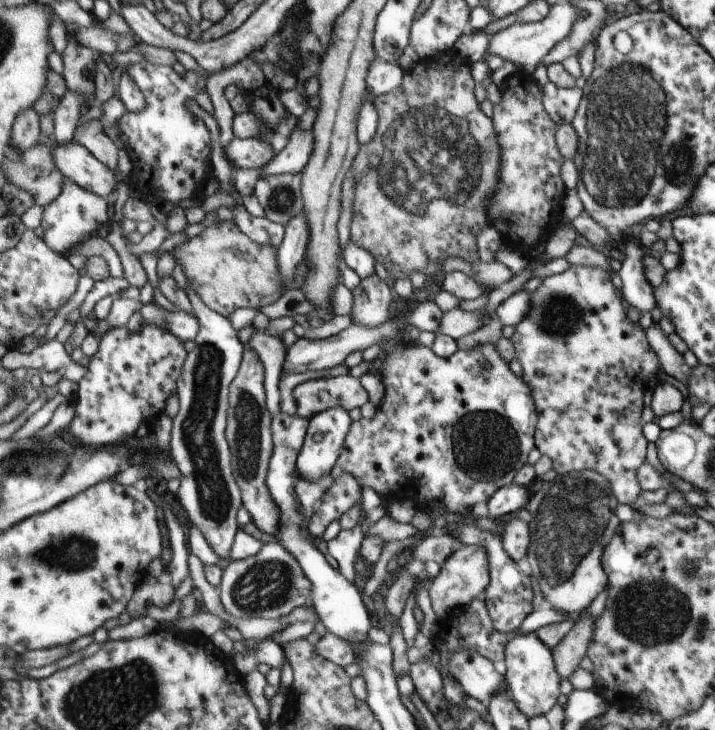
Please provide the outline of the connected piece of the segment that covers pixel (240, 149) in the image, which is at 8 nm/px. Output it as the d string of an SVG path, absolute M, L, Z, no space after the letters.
M235 138L225 149L225 157L238 168L255 169L265 166L274 156L267 140Z

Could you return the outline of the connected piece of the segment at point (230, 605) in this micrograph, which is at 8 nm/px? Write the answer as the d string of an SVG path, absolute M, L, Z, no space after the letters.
M267 542L256 556L231 561L224 570L220 588L221 601L233 618L273 620L309 604L311 584L299 564L280 544Z

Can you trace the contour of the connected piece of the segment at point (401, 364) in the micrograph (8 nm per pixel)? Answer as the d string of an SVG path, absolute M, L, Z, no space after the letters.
M389 343L381 350L378 359L378 372L381 384L384 387L384 396L376 407L372 418L360 418L357 422L351 422L349 431L343 440L335 471L351 474L359 485L371 488L378 496L391 498L411 497L418 509L425 508L425 504L442 503L443 511L447 513L461 512L465 508L471 508L475 502L488 502L491 494L505 485L511 485L516 473L523 467L527 460L527 452L533 448L533 428L535 428L536 406L529 392L527 383L520 376L513 376L507 364L501 360L501 356L495 352L493 344L481 344L473 350L459 350L449 358L439 358L429 348L421 345L404 345L403 343Z

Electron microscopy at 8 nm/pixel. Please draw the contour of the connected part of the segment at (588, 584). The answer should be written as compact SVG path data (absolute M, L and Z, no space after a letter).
M593 470L557 475L552 480L543 481L535 493L530 494L524 507L531 516L527 522L530 542L526 556L531 576L537 581L546 606L565 612L568 617L577 616L589 607L601 590L607 588L608 576L600 559L605 546L612 541L615 528L620 524L614 513L615 506L618 506L618 502L610 496L609 482Z

